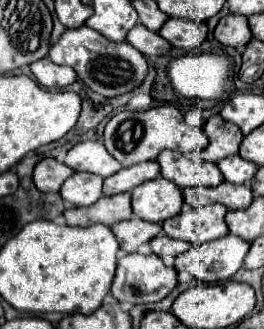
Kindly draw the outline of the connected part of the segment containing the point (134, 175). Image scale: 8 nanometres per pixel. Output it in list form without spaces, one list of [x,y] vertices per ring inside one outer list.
[[[143,161],[133,167],[125,167],[119,173],[107,177],[103,181],[103,195],[117,195],[123,191],[133,191],[137,185],[149,181],[149,179],[159,179],[161,177],[161,167],[157,161]]]

